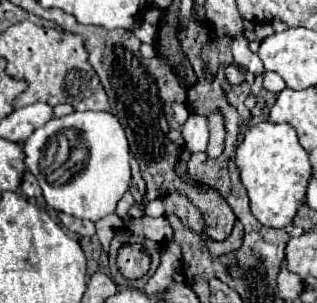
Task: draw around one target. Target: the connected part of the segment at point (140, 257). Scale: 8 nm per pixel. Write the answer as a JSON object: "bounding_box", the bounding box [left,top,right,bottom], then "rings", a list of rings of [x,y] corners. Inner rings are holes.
{"bounding_box":[118,243,150,279],"rings":[[[124,243],[118,249],[118,269],[126,279],[140,279],[150,269],[150,255],[144,255],[142,245]]]}

